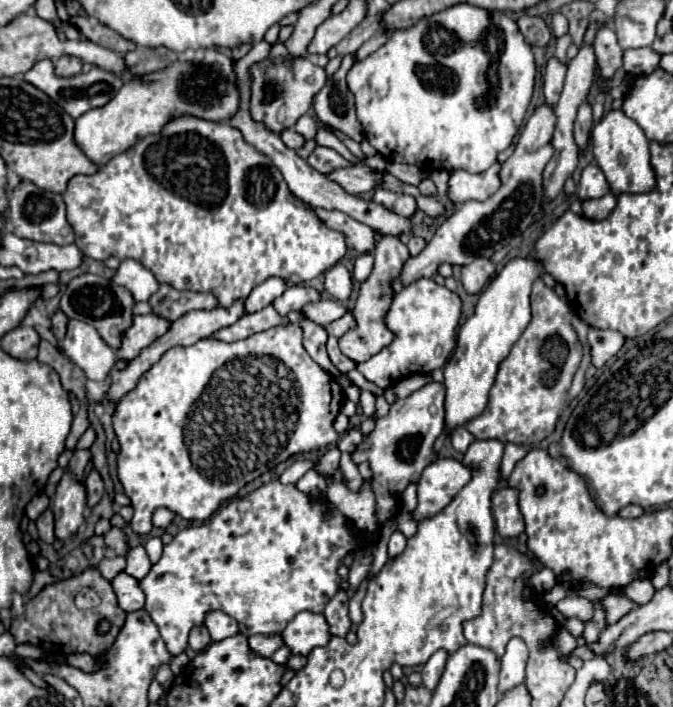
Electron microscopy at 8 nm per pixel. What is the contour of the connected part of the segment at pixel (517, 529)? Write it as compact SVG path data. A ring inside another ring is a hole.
M510 486L500 488L492 496L492 512L496 522L496 532L502 538L516 538L524 532L524 520L518 508L518 492Z

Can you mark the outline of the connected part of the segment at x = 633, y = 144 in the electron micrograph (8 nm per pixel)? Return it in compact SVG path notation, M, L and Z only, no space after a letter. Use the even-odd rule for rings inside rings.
M622 110L608 112L592 130L592 152L602 168L612 194L622 192L650 192L656 186L656 176L650 166L650 148L642 128L630 120Z

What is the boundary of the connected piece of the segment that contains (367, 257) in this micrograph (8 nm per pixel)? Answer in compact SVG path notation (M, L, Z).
M370 252L360 254L358 260L356 260L356 264L354 264L354 278L356 278L358 282L364 282L364 280L370 276L372 266L374 266L374 256L372 256Z

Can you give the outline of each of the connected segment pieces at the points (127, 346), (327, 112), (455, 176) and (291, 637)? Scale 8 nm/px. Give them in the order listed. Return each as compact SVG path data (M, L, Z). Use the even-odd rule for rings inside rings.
M134 316L134 324L130 324L126 336L122 336L122 348L118 348L118 360L114 368L126 368L126 364L134 360L134 356L138 356L142 348L150 346L158 336L162 336L168 330L168 326L170 322L160 316Z
M344 56L338 72L332 78L328 78L326 86L314 98L314 112L318 114L318 120L322 124L338 128L344 134L348 134L352 140L360 142L364 138L362 126L356 118L354 96L346 84L346 74L352 68L352 64L354 56Z
M500 162L492 164L486 172L470 174L466 170L456 170L450 174L450 190L448 196L452 202L466 202L466 200L486 200L490 198L498 188L498 172Z
M300 612L282 632L284 644L292 648L292 654L310 654L314 646L326 646L330 640L330 628L324 614Z

